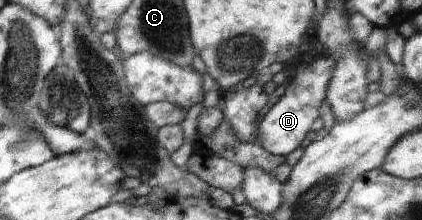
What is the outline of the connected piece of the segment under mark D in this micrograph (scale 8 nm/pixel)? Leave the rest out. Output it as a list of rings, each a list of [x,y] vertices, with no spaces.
[[[330,54],[322,55],[307,65],[305,70],[298,70],[287,83],[284,94],[274,104],[259,124],[259,136],[254,142],[271,154],[287,156],[303,142],[311,131],[314,120],[320,116],[319,109],[326,100],[328,84],[335,68],[335,58]]]

